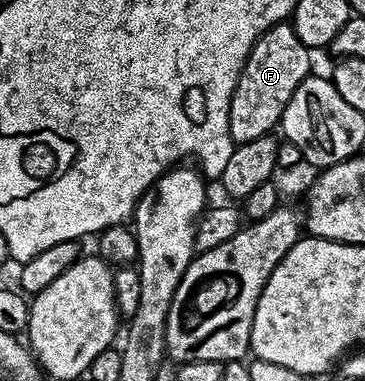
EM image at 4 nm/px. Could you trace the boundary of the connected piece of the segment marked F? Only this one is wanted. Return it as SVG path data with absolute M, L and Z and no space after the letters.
M290 23L270 27L258 38L230 99L230 135L236 145L267 137L279 126L282 111L286 111L286 103L290 103L290 95L294 95L294 91L298 91L298 83L313 72L312 57Z

